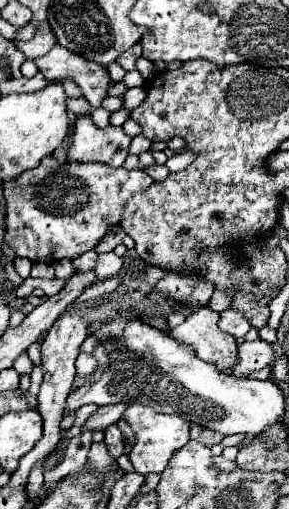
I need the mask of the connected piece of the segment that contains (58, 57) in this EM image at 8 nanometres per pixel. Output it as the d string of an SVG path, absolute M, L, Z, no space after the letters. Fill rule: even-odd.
M58 43L44 57L34 59L34 63L46 81L74 81L82 89L82 97L94 109L100 107L100 101L106 97L106 89L110 87L110 77L100 69L100 65L64 49Z

